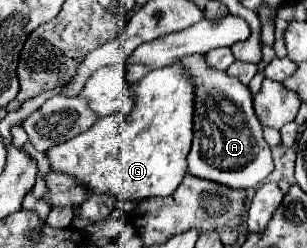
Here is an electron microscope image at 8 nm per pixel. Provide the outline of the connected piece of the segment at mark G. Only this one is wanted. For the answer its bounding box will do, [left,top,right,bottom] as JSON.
[48,67,194,201]

